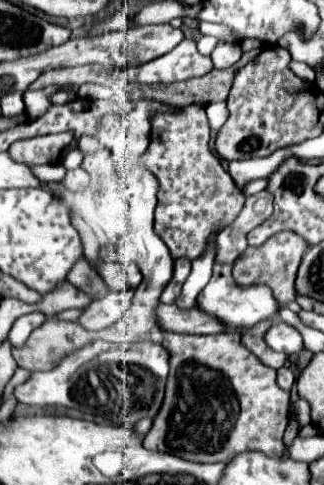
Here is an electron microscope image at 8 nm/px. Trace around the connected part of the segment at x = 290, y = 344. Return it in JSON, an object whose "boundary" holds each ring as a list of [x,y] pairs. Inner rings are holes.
{"boundary":[[[281,321],[275,323],[275,325],[267,331],[265,341],[267,341],[267,345],[269,345],[273,351],[281,351],[281,353],[285,353],[285,355],[295,355],[295,353],[299,353],[299,351],[305,349],[303,339],[301,339],[301,333],[299,333],[295,327],[291,327],[291,325],[287,325],[287,323],[281,323]]]}

